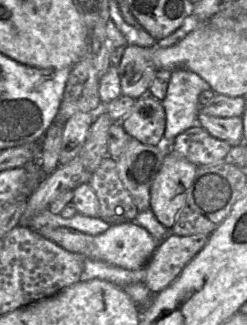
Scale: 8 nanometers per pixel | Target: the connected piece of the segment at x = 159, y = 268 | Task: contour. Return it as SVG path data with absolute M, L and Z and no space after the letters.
M170 232L146 263L144 284L153 294L165 289L204 247L208 238L207 234L178 236Z

